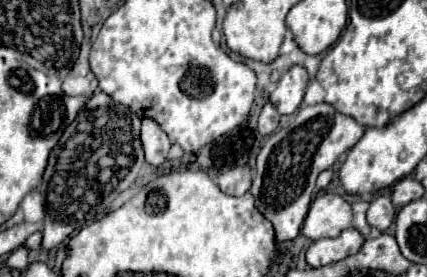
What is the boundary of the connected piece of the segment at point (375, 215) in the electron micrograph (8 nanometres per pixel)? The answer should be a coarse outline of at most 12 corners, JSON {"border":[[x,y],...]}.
{"border":[[375,196],[367,210],[369,226],[385,232],[395,218],[391,198]]}

